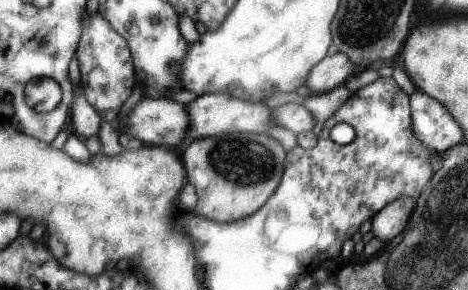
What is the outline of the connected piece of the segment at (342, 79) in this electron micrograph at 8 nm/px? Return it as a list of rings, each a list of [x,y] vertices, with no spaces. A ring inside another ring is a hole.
[[[338,51],[333,56],[324,57],[314,66],[304,85],[310,88],[311,94],[327,93],[337,86],[346,84],[353,77],[354,68],[348,55]]]

